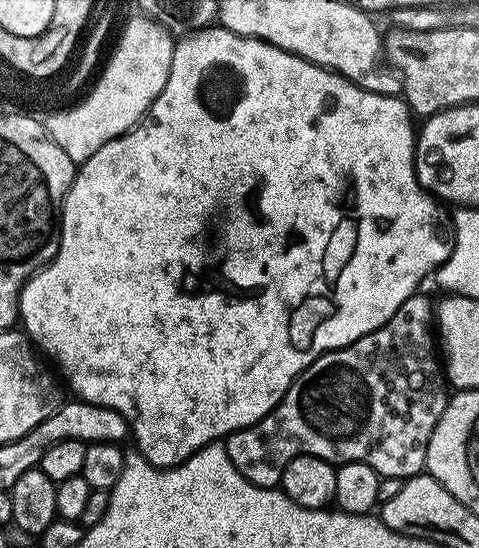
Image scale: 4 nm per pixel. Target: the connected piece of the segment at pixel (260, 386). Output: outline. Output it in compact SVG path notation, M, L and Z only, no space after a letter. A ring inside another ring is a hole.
M221 25L194 29L183 34L174 45L168 81L156 97L154 104L151 105L150 110L143 115L141 123L130 128L119 139L108 141L100 149L96 149L96 153L92 153L92 157L85 159L77 168L74 183L62 203L62 240L58 246L58 256L26 282L26 288L22 290L22 296L18 299L18 314L21 326L26 326L25 334L27 336L30 334L29 338L43 352L46 350L62 366L62 371L66 374L71 389L78 394L75 396L79 400L107 407L125 417L129 434L132 439L134 435L135 441L138 442L137 450L152 466L160 468L180 466L183 461L192 458L200 448L207 447L215 440L225 440L226 436L232 432L261 421L284 397L284 393L290 388L292 381L305 367L312 365L312 361L316 361L325 351L335 351L341 347L347 347L349 343L355 343L360 337L380 329L380 325L387 323L396 313L396 309L400 309L400 305L404 305L404 301L408 301L408 297L421 288L418 286L421 285L422 278L429 271L430 274L437 272L438 268L445 263L450 255L450 247L447 240L445 243L438 236L437 229L434 228L434 207L426 200L426 195L422 192L421 185L418 184L418 175L414 172L416 123L414 127L413 121L415 122L409 106L401 98L393 95L381 95L375 91L365 91L363 87L353 83L346 76L339 75L337 71L332 71L329 67L322 67L319 63L309 63L308 60L301 59L292 51L286 51L283 47L267 43L265 39L252 39L238 35L235 31L230 31Z

